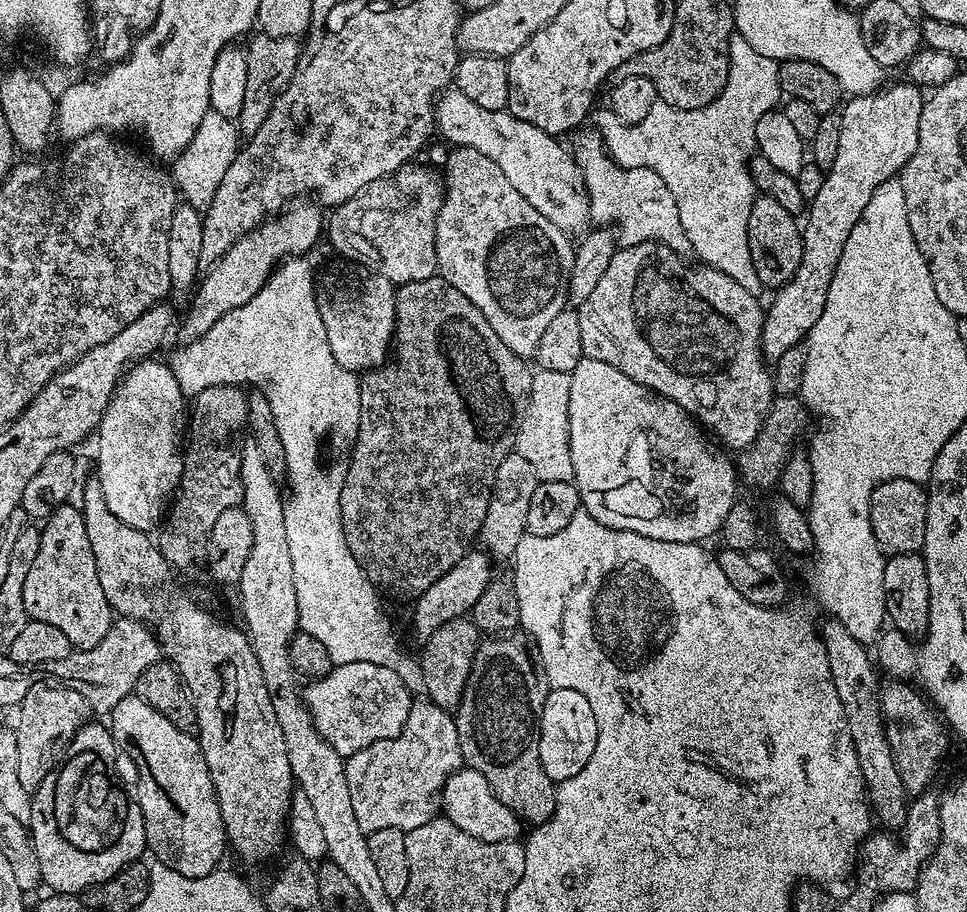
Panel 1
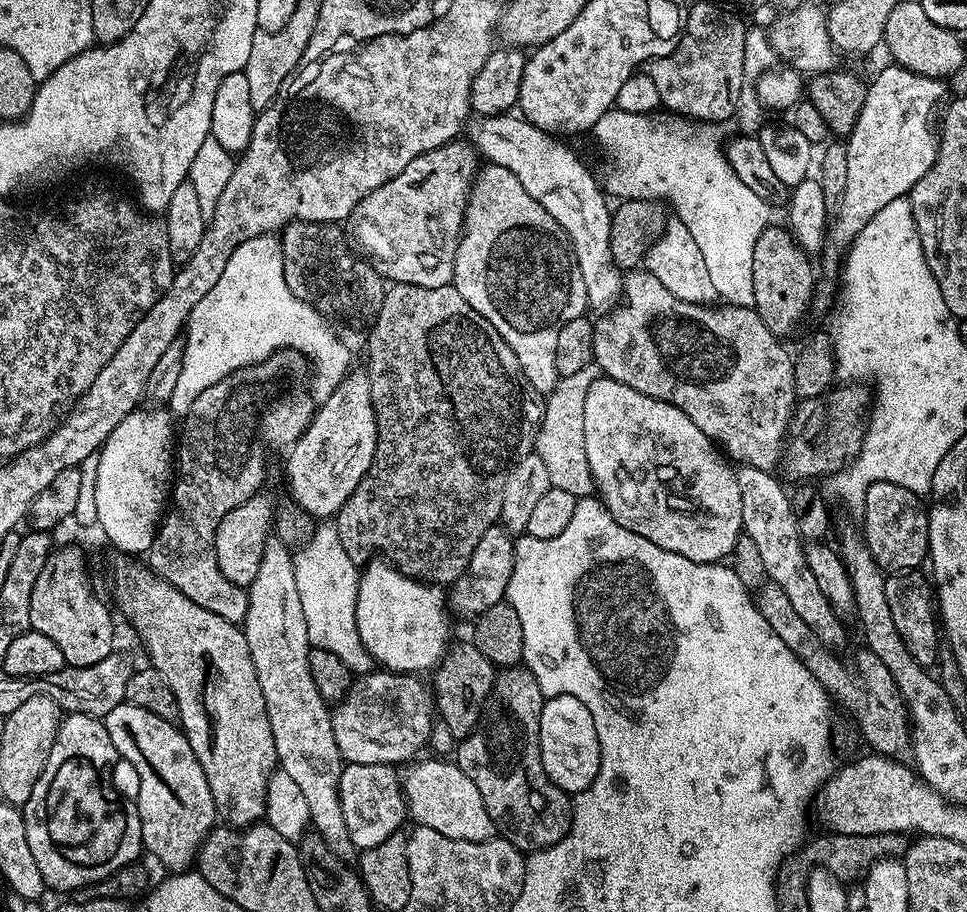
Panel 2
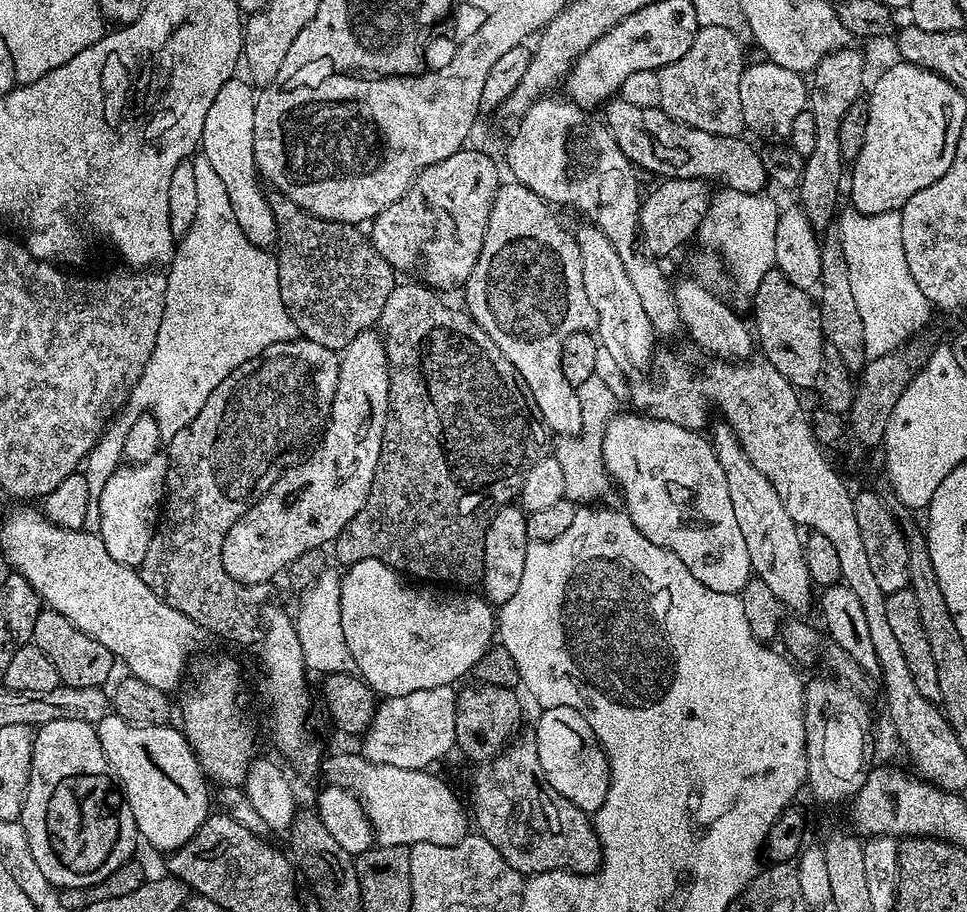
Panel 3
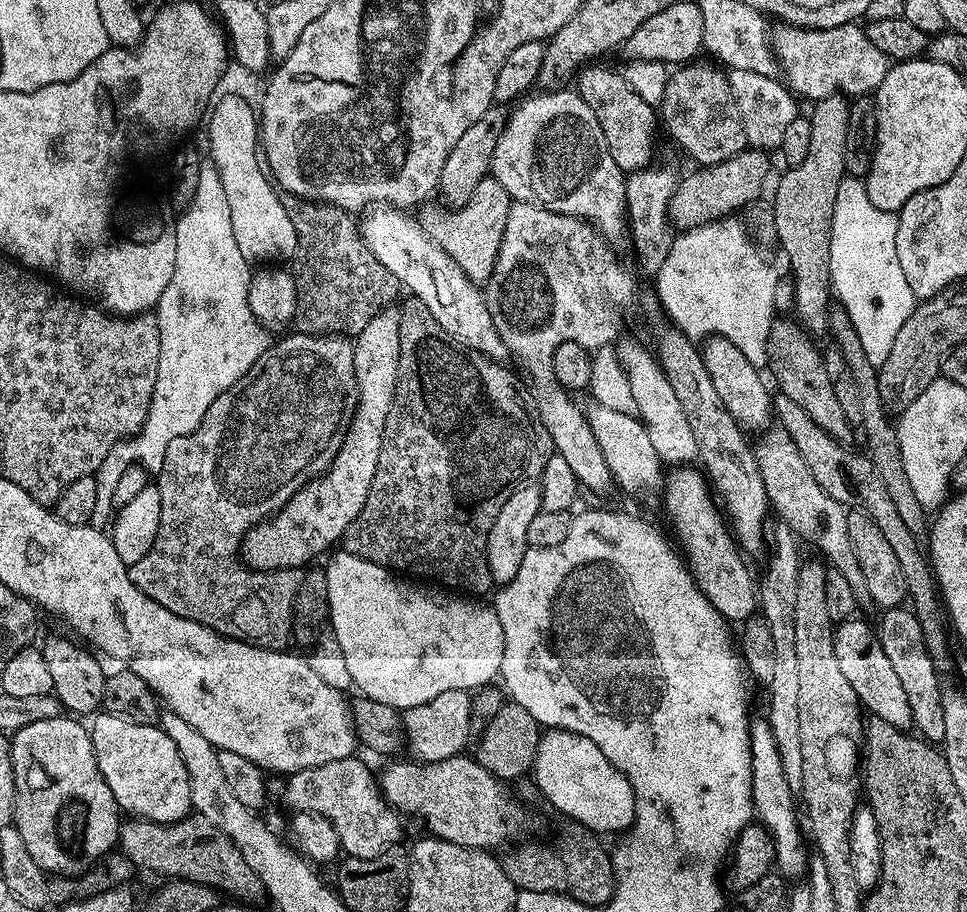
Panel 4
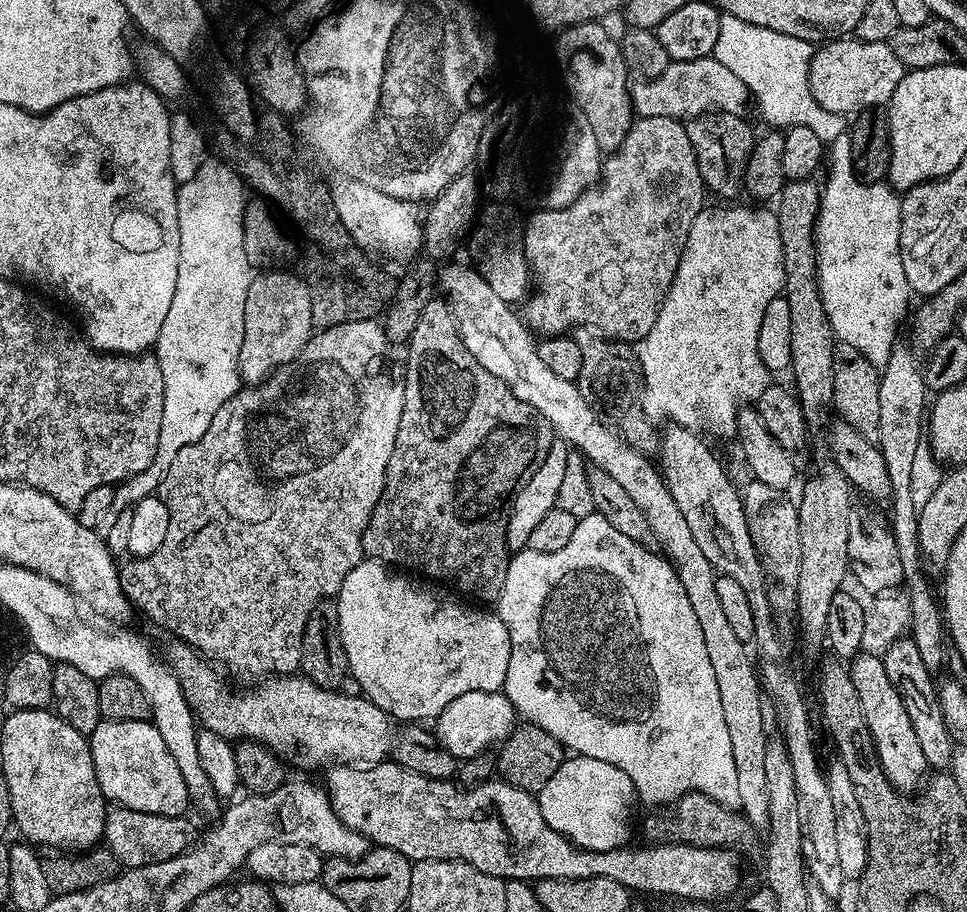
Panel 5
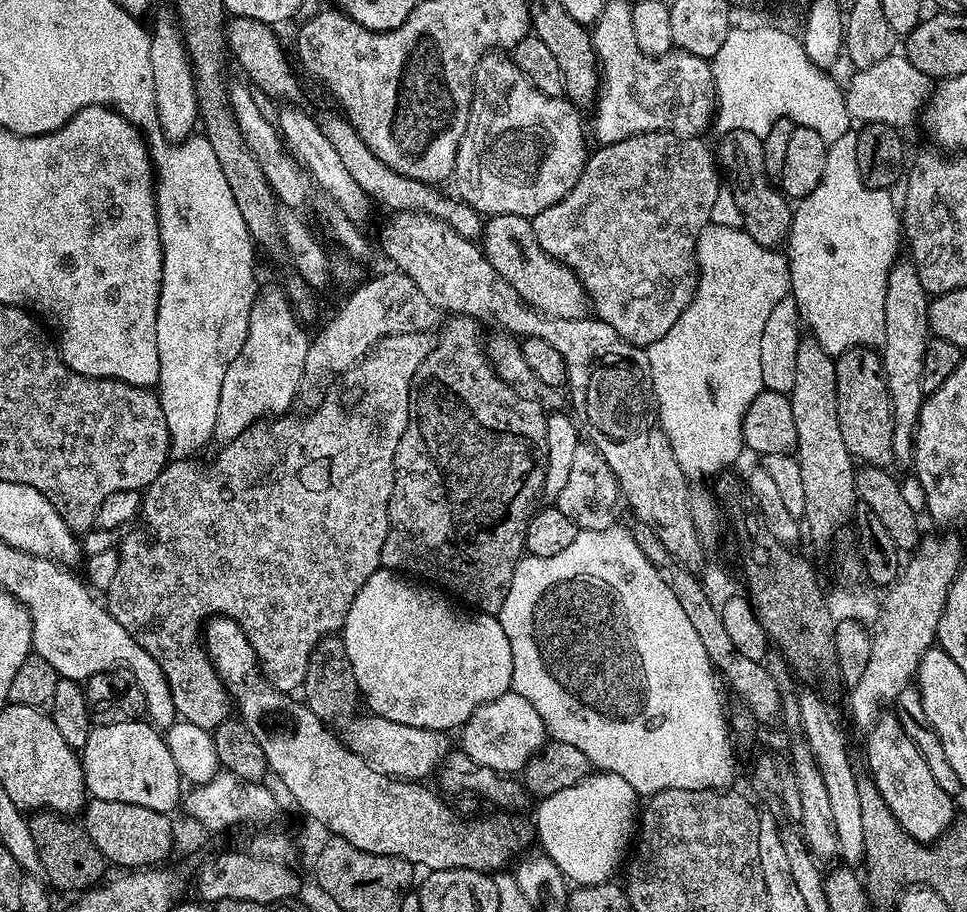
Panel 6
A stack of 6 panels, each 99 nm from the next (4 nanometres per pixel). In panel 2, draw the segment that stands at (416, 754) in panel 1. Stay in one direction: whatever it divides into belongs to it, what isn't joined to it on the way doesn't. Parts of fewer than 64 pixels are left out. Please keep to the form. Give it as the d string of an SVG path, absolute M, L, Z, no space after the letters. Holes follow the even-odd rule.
M345 763L340 775L340 802L342 818L350 821L348 833L351 834L352 844L357 850L373 848L378 842L386 842L390 834L401 831L400 823L406 820L406 801L398 791L398 776L387 764L349 764Z

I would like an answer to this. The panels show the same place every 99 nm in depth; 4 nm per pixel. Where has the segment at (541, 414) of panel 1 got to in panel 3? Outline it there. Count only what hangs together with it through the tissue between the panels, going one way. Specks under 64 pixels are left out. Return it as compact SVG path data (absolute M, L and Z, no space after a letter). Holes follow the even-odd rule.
M596 375L586 378L578 386L580 393L580 409L582 410L582 426L574 436L560 436L557 439L554 455L558 466L562 466L562 474L566 481L565 497L577 506L616 506L621 503L619 491L614 490L614 481L604 465L602 454L602 438L608 417L614 412L614 399L605 382Z

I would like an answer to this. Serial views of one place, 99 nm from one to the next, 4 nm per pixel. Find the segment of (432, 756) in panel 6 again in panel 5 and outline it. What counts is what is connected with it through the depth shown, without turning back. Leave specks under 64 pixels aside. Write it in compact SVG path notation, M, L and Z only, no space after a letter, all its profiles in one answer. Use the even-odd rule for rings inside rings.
M172 642L168 648L168 656L166 655L166 663L180 680L195 719L207 731L218 734L229 742L256 740L285 761L293 760L300 768L323 769L325 766L337 764L371 766L383 764L389 759L394 739L393 721L381 708L374 706L374 702L370 702L367 696L347 696L346 693L340 692L344 690L319 688L303 674L280 674L257 683L260 685L253 690L252 696L246 697L245 700L232 700L231 694L224 692L224 684L220 681L219 674L207 662L209 663L192 645L183 642Z

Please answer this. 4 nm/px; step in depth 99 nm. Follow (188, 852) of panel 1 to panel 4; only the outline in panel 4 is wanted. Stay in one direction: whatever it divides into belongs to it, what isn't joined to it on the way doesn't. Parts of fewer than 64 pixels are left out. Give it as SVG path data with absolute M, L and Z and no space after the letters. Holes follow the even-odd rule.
M100 714L96 718L97 720L90 724L94 754L98 762L98 770L102 770L106 778L106 786L110 786L116 805L133 817L153 820L159 824L173 824L189 815L193 811L190 778L186 774L182 754L178 754L178 746L170 742L170 734L166 734L164 729L156 724L139 724L124 720L120 716Z

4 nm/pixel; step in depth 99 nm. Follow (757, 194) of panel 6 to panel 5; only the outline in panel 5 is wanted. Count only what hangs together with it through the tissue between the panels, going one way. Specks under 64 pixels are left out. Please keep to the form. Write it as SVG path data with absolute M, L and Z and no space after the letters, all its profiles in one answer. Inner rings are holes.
M718 112L698 116L687 121L688 137L690 138L690 146L694 146L694 154L698 162L698 170L704 179L705 189L709 193L717 192L720 196L725 196L725 201L735 201L736 195L741 195L744 186L744 167L748 164L748 159L752 153L752 145L754 143L754 135L752 136L752 128L744 121L743 115L735 112Z

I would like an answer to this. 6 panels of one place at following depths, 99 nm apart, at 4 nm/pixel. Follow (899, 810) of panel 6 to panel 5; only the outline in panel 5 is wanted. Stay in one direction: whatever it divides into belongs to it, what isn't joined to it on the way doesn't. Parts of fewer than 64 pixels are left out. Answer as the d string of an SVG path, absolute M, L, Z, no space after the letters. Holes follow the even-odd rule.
M876 654L857 655L851 661L850 671L854 694L862 706L866 726L876 747L876 757L880 760L886 778L897 791L904 794L915 793L925 783L930 769L926 754L922 754L922 746L914 734L914 726L910 726L910 714L906 714L906 706L898 690L892 685L890 678L886 678L883 659Z

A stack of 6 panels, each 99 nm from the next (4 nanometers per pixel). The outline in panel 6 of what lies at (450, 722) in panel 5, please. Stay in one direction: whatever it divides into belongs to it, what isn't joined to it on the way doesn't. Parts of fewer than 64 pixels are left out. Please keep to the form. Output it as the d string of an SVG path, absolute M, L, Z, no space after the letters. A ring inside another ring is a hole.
M511 690L475 708L462 725L460 734L464 743L461 744L462 751L474 758L478 766L490 766L490 770L505 774L523 773L526 762L546 742L544 723L542 718L538 718L538 710Z

